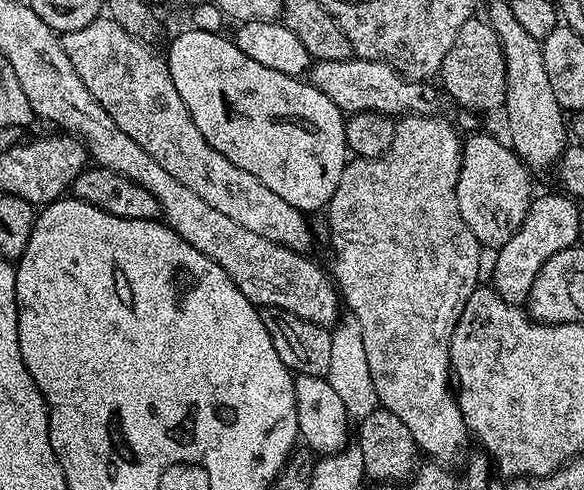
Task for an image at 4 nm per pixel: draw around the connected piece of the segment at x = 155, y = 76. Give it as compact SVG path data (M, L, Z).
M107 16L94 19L86 28L78 28L78 32L70 32L60 39L66 56L70 56L70 64L82 76L82 84L90 88L90 96L106 108L110 120L130 136L130 140L142 144L174 180L186 184L206 204L218 208L230 220L242 224L242 228L250 228L250 232L258 232L258 236L266 236L266 240L282 244L291 250L311 251L312 230L308 227L305 211L294 208L294 204L286 204L282 196L270 192L266 184L262 184L250 172L242 172L222 152L218 152L198 132L198 124L190 116L182 96L178 96L178 88L174 88L174 80L168 71L168 63L163 57L155 54L153 47L146 42L139 42L130 32L126 32Z

